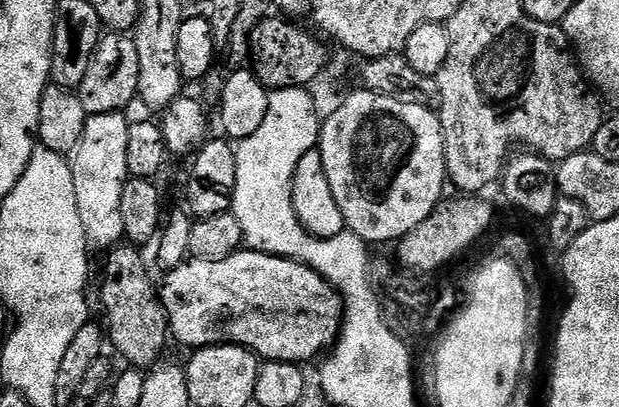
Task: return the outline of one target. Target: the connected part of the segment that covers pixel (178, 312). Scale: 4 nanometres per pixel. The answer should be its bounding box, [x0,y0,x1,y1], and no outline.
[161,251,343,363]

